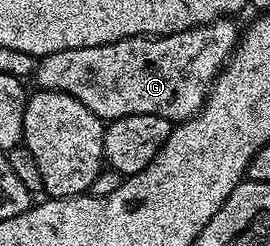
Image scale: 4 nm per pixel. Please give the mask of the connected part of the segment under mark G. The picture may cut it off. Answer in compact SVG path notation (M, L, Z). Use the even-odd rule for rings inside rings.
M223 18L167 36L129 36L115 44L60 50L37 61L32 80L43 92L72 94L103 122L132 114L156 114L171 122L191 120L238 45L240 28L234 23Z

